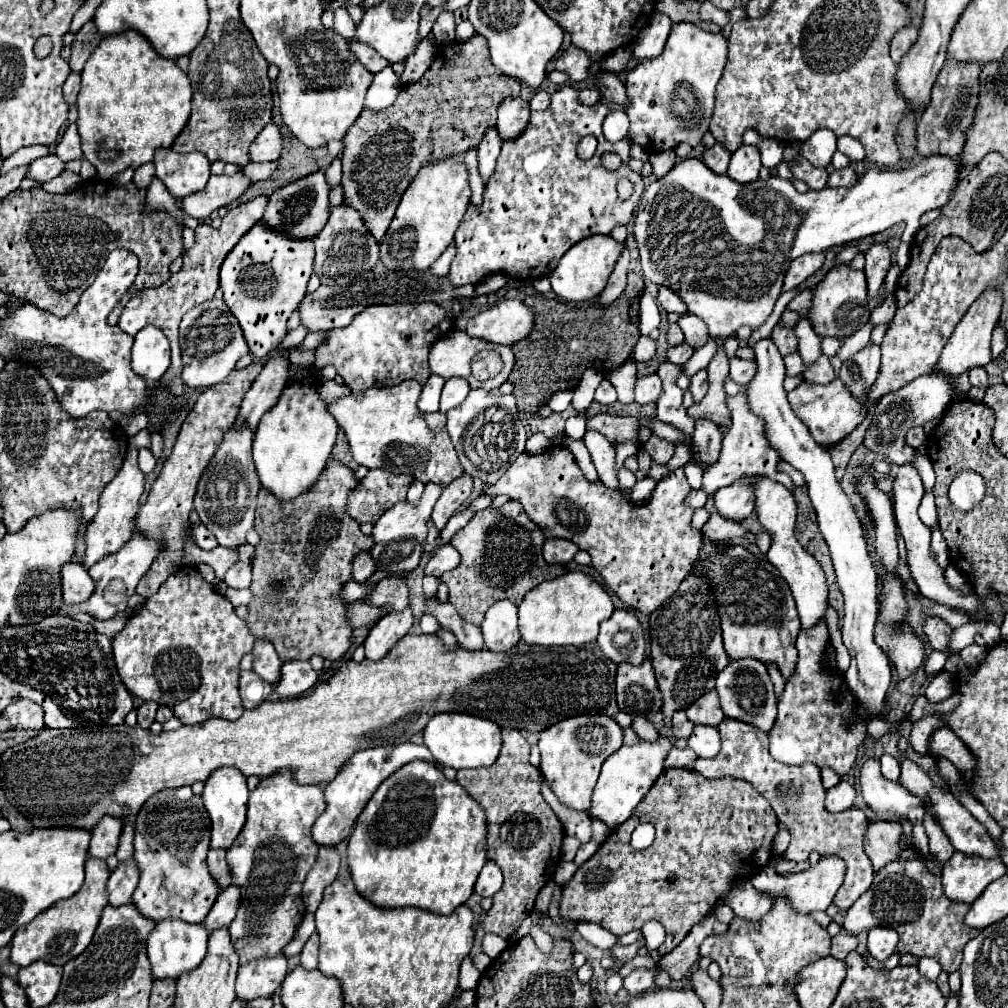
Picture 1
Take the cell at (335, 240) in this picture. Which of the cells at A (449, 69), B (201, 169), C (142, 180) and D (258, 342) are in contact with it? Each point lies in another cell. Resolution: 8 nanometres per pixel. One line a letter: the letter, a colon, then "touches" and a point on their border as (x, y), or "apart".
A: touches (362, 220)
B: apart
C: apart
D: touches (314, 254)

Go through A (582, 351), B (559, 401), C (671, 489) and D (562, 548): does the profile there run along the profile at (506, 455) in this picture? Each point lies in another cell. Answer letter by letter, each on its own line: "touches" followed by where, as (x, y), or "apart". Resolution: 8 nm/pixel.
A: touches (516, 403)
B: apart
C: touches (505, 470)
D: apart

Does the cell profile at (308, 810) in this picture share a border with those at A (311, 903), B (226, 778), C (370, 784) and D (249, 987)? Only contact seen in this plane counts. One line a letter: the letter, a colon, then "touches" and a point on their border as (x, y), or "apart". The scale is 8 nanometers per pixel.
A: touches (305, 880)
B: touches (243, 824)
C: touches (317, 818)
D: touches (261, 958)

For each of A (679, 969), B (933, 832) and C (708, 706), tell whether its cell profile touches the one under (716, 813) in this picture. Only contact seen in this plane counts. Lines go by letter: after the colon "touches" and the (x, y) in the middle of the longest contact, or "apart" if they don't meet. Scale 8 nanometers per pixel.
A: touches (687, 934)
B: apart
C: apart

